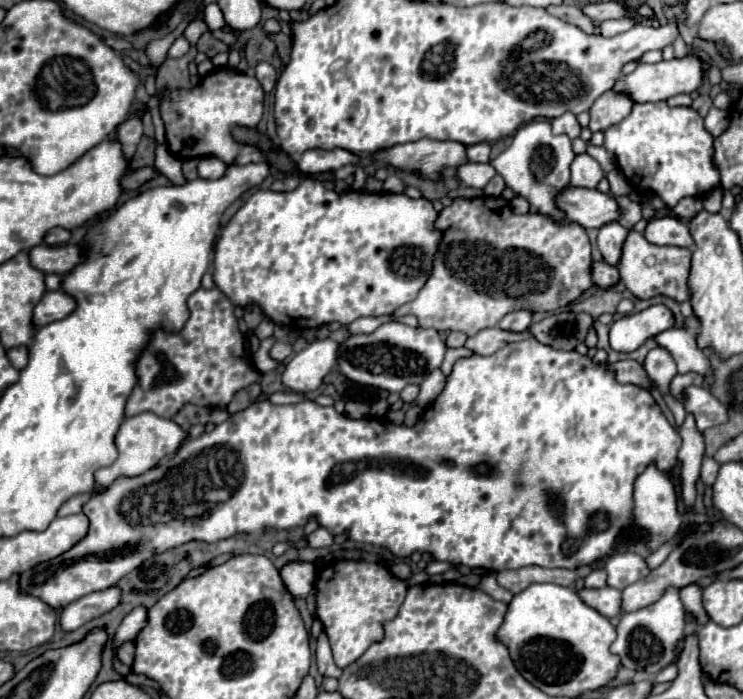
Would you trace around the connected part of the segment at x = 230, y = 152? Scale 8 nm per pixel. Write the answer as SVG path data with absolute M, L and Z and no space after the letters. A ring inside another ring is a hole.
M214 68L208 72L198 86L182 90L170 90L162 104L160 116L166 128L166 142L170 152L182 160L192 156L208 156L208 144L214 144L214 156L226 166L234 164L238 154L238 144L232 140L232 126L255 128L264 114L264 90L254 76L242 74L234 68ZM166 106L166 108L164 108Z

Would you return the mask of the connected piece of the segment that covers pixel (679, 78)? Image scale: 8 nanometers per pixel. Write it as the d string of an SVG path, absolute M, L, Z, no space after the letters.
M686 56L682 60L662 60L658 64L638 64L634 72L630 74L624 74L620 76L612 90L616 94L624 94L628 96L632 102L638 102L638 104L646 104L646 102L658 102L658 100L668 100L670 96L676 96L676 94L690 94L694 90L698 90L698 86L702 84L702 78L704 78L704 70L700 66L700 60L692 58L692 56Z

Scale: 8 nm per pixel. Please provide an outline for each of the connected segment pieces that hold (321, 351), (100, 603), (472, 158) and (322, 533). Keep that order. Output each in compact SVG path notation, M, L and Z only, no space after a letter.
M324 338L308 344L302 352L294 354L286 364L282 382L294 392L312 392L316 390L324 376L336 366L338 342Z
M110 586L106 590L100 590L100 592L92 592L92 594L86 594L84 598L68 604L64 610L62 610L62 616L60 616L60 624L66 632L72 632L76 628L80 628L82 624L110 612L112 608L118 606L120 602L120 594L122 590L118 586Z
M486 142L472 144L472 146L466 148L466 158L468 158L468 162L488 162L490 146Z
M318 528L318 530L314 530L306 540L308 540L310 548L324 548L324 546L330 546L330 544L334 542L334 536L332 536L328 530Z

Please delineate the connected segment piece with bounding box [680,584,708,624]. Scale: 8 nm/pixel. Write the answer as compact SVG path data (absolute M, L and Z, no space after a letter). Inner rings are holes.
M690 584L680 590L680 600L684 604L684 610L694 614L698 622L708 622L708 614L702 608L702 590L696 584Z

